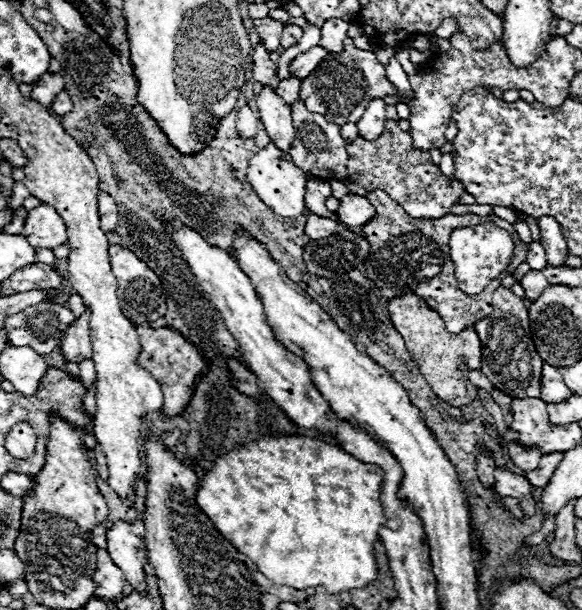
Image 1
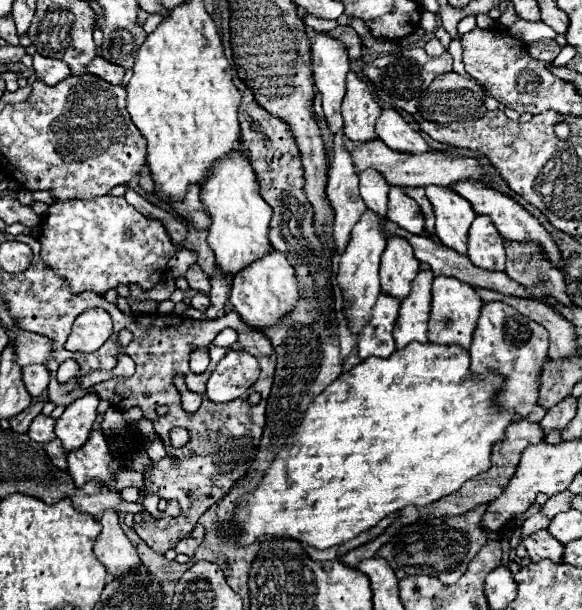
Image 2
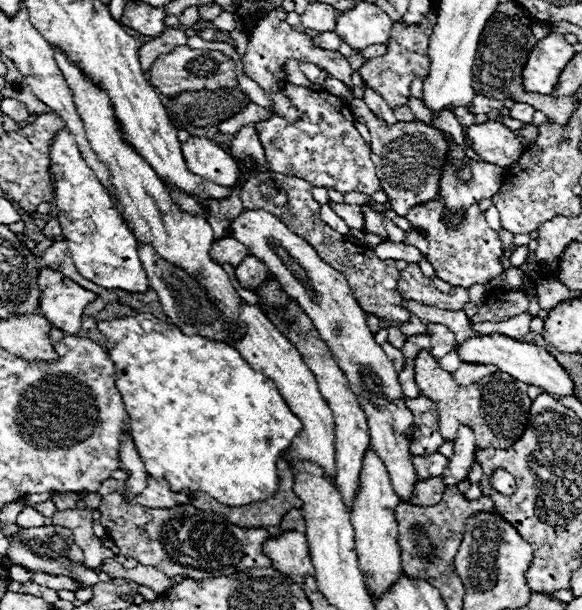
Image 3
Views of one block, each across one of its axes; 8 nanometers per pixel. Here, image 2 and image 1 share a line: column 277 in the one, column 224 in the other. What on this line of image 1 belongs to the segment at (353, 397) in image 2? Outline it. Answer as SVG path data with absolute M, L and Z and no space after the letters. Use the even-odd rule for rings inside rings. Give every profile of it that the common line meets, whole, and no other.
M262 436L262 438L254 440L254 442L250 442L248 446L236 448L236 450L228 452L226 456L222 456L220 460L216 460L216 466L212 468L212 472L208 472L204 476L204 482L198 488L196 500L198 500L198 506L204 510L204 514L212 520L216 530L226 540L230 540L238 548L238 552L246 554L258 566L258 572L262 572L274 584L290 586L290 588L296 588L296 590L324 586L328 592L340 592L340 590L360 588L360 586L372 582L376 578L376 574L378 574L378 564L374 560L374 542L378 540L380 526L384 526L384 522L386 522L384 512L382 512L382 504L380 504L380 484L382 484L382 480L384 480L384 470L382 468L378 468L374 464L364 464L364 462L356 460L354 456L350 456L348 452L340 450L338 446L326 444L320 438L308 438L308 436Z

